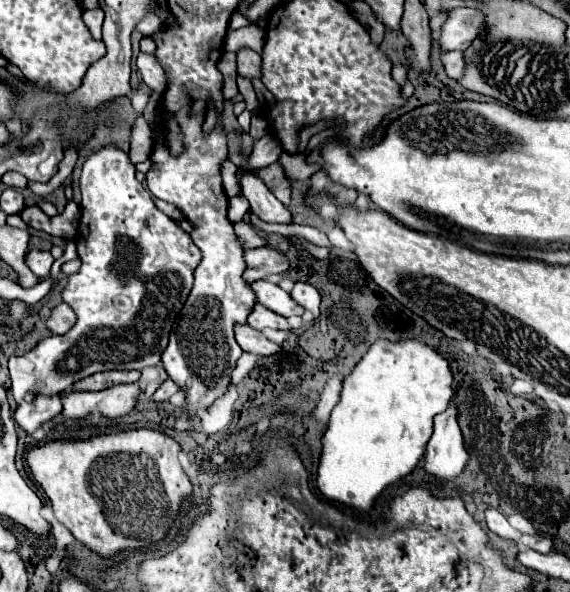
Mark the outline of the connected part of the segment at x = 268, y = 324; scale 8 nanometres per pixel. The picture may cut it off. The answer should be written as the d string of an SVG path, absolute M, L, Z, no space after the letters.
M257 304L255 310L253 310L253 314L249 314L249 326L257 328L257 330L263 330L263 328L291 330L289 322L287 322L283 316L279 316L279 314L275 314L275 312L267 310L263 304Z

